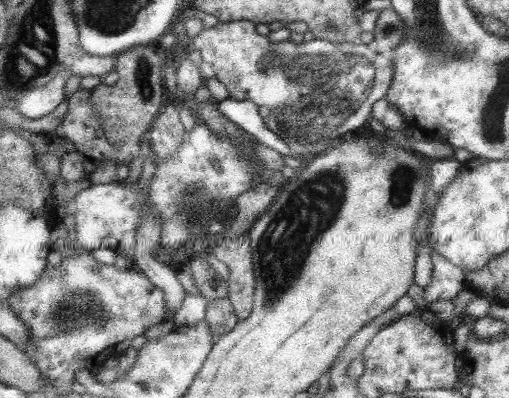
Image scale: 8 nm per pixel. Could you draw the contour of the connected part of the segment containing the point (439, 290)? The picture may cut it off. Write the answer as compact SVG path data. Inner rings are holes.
M431 254L432 272L429 284L423 288L423 301L428 306L437 299L452 300L464 289L464 271Z

